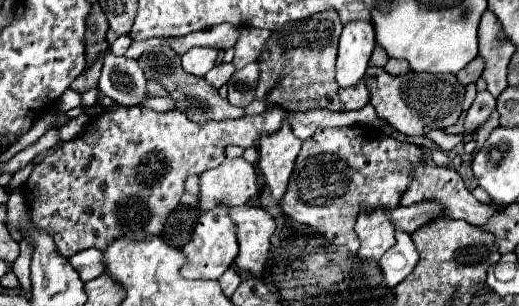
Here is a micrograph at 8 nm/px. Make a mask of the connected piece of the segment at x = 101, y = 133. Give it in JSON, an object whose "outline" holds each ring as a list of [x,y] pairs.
{"outline":[[[369,103],[359,111],[343,111],[343,113],[325,111],[325,109],[285,111],[283,107],[271,107],[261,115],[245,115],[241,119],[225,119],[225,121],[207,121],[203,125],[189,121],[181,111],[157,113],[139,105],[107,109],[93,123],[93,127],[87,129],[81,137],[55,147],[39,165],[35,165],[33,173],[23,185],[23,195],[27,199],[33,225],[35,229],[49,233],[57,245],[57,251],[67,259],[89,247],[105,251],[107,245],[117,235],[127,235],[131,239],[161,235],[169,213],[179,205],[179,199],[185,193],[183,183],[189,175],[199,175],[223,163],[227,145],[239,145],[243,149],[255,147],[263,135],[277,133],[285,123],[285,119],[301,141],[309,139],[317,129],[325,129],[325,127],[351,127],[355,123],[365,123],[379,129],[391,127],[387,121],[381,121],[381,117],[375,113],[375,109]]]}

